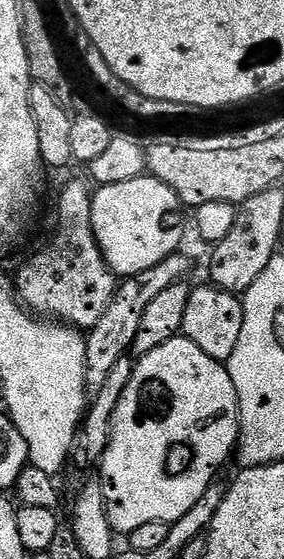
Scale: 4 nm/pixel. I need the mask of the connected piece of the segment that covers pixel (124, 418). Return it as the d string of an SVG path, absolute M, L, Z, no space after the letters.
M181 335L137 358L132 379L128 379L128 387L124 387L120 403L116 403L110 442L100 462L106 514L115 534L129 535L136 527L144 527L144 523L173 523L184 519L196 507L200 495L215 484L218 468L229 457L231 460L239 441L236 387L232 387L232 375L223 362L204 355L196 343Z

